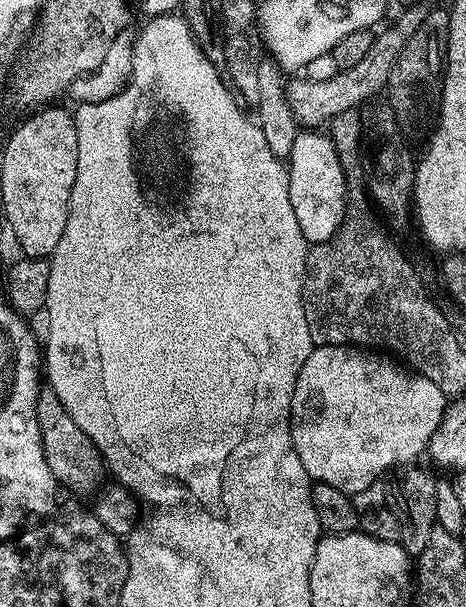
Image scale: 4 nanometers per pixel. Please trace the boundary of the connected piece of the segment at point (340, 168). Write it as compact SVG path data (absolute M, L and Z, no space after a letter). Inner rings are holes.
M315 129L300 130L297 141L293 141L293 153L285 163L289 177L289 201L293 204L293 213L297 216L297 225L301 225L301 233L311 245L332 239L343 226L345 222L343 214L347 211L347 179L343 176L345 165L339 160L330 134L318 134L321 133Z

